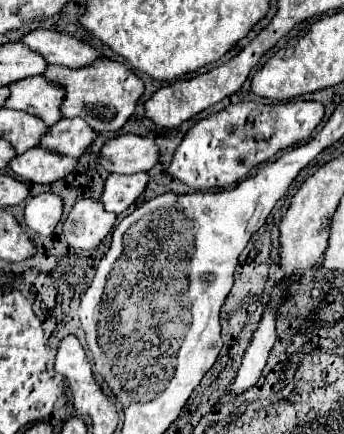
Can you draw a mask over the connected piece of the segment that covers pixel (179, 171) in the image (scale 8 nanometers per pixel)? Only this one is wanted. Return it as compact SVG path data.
M296 100L286 104L238 102L230 104L198 122L178 144L168 172L194 190L228 188L250 174L250 170L268 162L280 150L306 140L324 116L320 102Z

